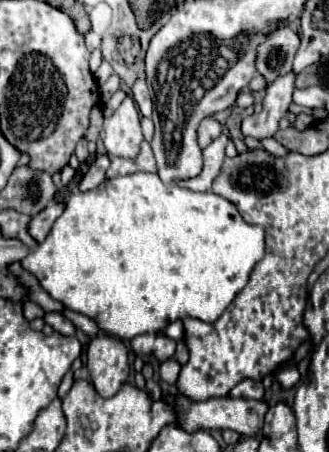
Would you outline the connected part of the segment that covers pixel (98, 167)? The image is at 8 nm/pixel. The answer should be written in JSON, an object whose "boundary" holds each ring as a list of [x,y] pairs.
{"boundary":[[[106,154],[98,156],[98,158],[94,160],[94,164],[90,166],[90,170],[84,174],[84,178],[82,178],[82,182],[80,182],[80,190],[86,192],[86,190],[96,188],[100,182],[104,182],[104,180],[106,180],[106,170],[108,170],[108,166],[110,166],[108,156],[106,156]]]}

